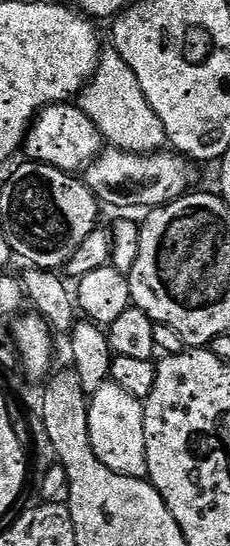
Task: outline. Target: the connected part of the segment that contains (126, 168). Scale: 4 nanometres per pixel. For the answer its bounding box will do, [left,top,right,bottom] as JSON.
[82,147,193,209]

